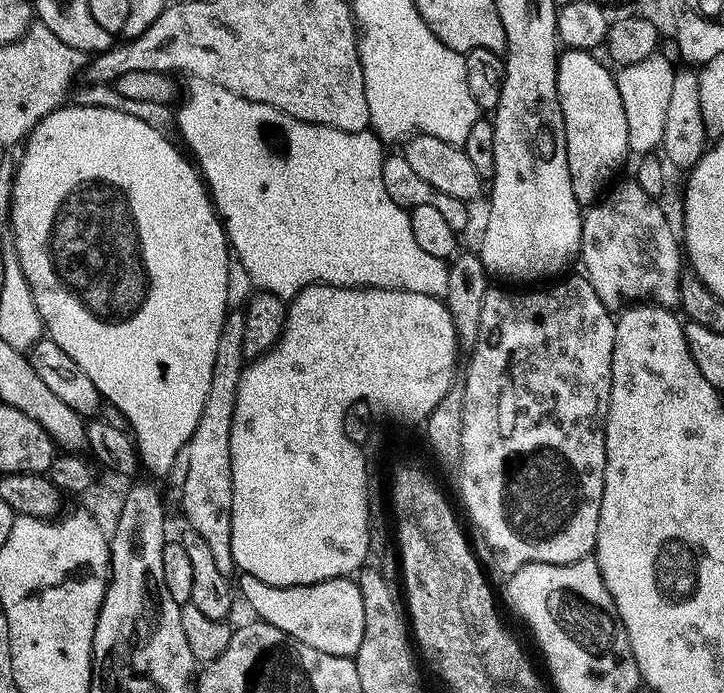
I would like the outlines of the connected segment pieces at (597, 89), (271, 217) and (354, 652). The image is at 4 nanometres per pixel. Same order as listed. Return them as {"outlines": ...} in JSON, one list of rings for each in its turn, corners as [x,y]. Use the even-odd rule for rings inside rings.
{"outlines":[[[[568,50],[560,56],[559,96],[567,128],[567,158],[572,189],[582,206],[593,205],[602,188],[630,156],[629,126],[616,76],[608,73],[588,50]]],[[[193,79],[188,88],[188,101],[175,113],[175,123],[178,132],[184,135],[188,143],[187,151],[196,155],[195,163],[210,189],[214,207],[223,223],[224,231],[228,233],[228,243],[231,251],[240,259],[242,267],[248,271],[248,276],[257,285],[257,289],[269,292],[281,298],[295,298],[314,284],[331,284],[334,288],[382,288],[385,290],[403,290],[417,292],[423,296],[443,297],[447,290],[449,269],[445,261],[430,258],[422,246],[414,238],[412,217],[405,209],[398,207],[386,194],[384,181],[384,162],[386,159],[385,145],[375,131],[343,132],[337,128],[327,128],[321,124],[307,124],[301,120],[280,112],[269,104],[259,104],[253,100],[242,98],[222,86],[212,84],[208,80]]],[[[241,575],[238,592],[244,595],[244,600],[257,612],[263,623],[282,630],[290,638],[302,642],[306,646],[314,646],[314,650],[322,650],[322,654],[347,656],[355,658],[360,653],[360,647],[366,634],[366,606],[362,602],[362,590],[355,579],[327,580],[321,584],[311,584],[301,588],[275,588],[269,584],[260,584],[258,578]]]]}

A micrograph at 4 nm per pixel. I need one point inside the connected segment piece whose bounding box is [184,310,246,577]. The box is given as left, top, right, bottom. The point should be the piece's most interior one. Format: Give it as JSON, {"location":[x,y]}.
{"location":[208,487]}

